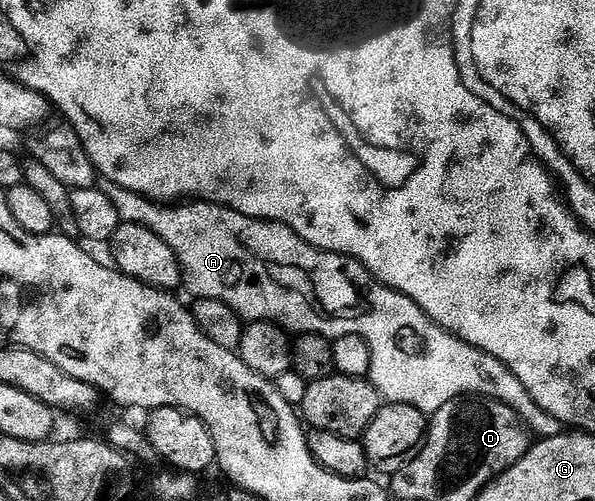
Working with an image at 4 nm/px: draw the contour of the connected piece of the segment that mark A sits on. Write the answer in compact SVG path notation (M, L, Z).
M105 181L102 189L106 196L110 196L110 200L114 204L114 208L118 208L118 216L121 222L137 222L139 226L150 228L150 232L154 232L158 236L162 236L162 240L166 240L166 244L170 244L170 248L174 248L174 252L178 256L181 268L184 269L183 285L188 286L188 290L192 293L193 299L198 298L213 298L214 300L222 300L226 304L230 304L230 308L234 308L234 312L240 315L241 319L248 322L274 322L277 326L284 327L285 330L293 335L299 336L302 334L320 334L323 338L335 340L342 334L357 334L366 340L366 344L372 353L372 373L370 381L380 393L381 399L385 403L401 402L402 404L410 404L414 408L418 408L423 414L429 416L438 413L448 402L455 402L465 396L483 396L486 398L497 398L502 404L511 406L513 412L524 421L525 426L533 435L539 436L541 439L553 438L562 432L562 423L554 416L550 416L541 406L536 403L530 396L530 392L526 390L522 384L522 380L518 380L518 376L514 376L514 372L510 372L510 368L500 362L494 356L490 356L486 352L482 352L478 348L474 348L470 344L466 344L461 338L455 338L449 330L443 330L440 325L427 314L417 302L407 298L405 294L399 294L396 290L391 290L389 286L384 285L368 269L357 262L354 258L348 258L345 254L332 254L328 250L317 250L315 246L311 246L308 242L294 233L283 222L261 222L258 218L247 218L244 214L239 214L236 210L230 210L226 206L217 206L210 202L193 201L191 204L180 204L175 208L165 208L159 202L153 202L144 197L138 192L130 192L130 188L122 188L117 182Z

